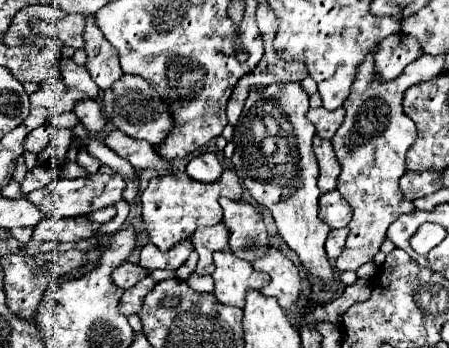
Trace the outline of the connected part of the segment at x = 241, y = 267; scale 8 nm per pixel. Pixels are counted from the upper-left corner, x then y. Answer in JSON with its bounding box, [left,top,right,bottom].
[211,252,269,306]

